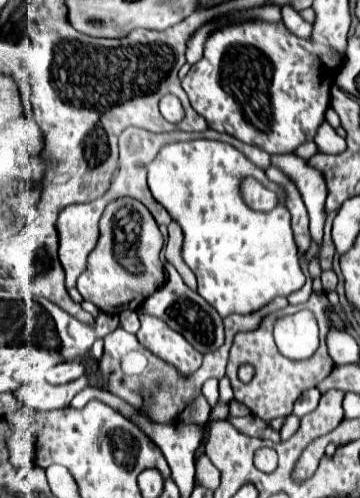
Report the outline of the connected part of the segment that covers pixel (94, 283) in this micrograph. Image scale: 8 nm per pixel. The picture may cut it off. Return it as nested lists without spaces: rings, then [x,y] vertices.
[[[116,199],[104,209],[104,215],[100,215],[100,218],[101,216],[100,237],[96,247],[88,255],[86,269],[80,279],[66,277],[66,287],[70,289],[76,285],[86,301],[92,301],[100,311],[106,313],[120,313],[120,309],[138,309],[142,305],[142,299],[152,295],[166,279],[164,263],[160,261],[164,237],[152,213],[136,199]]]

